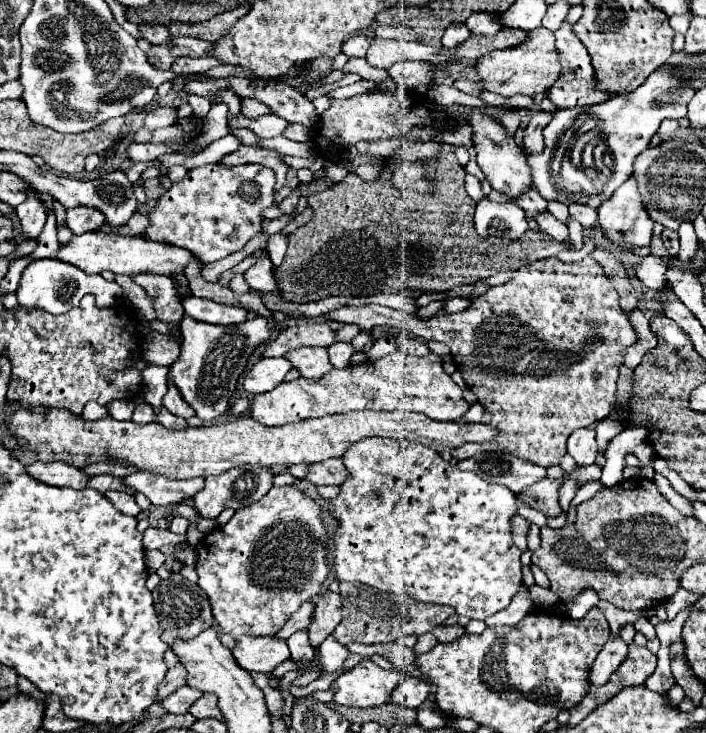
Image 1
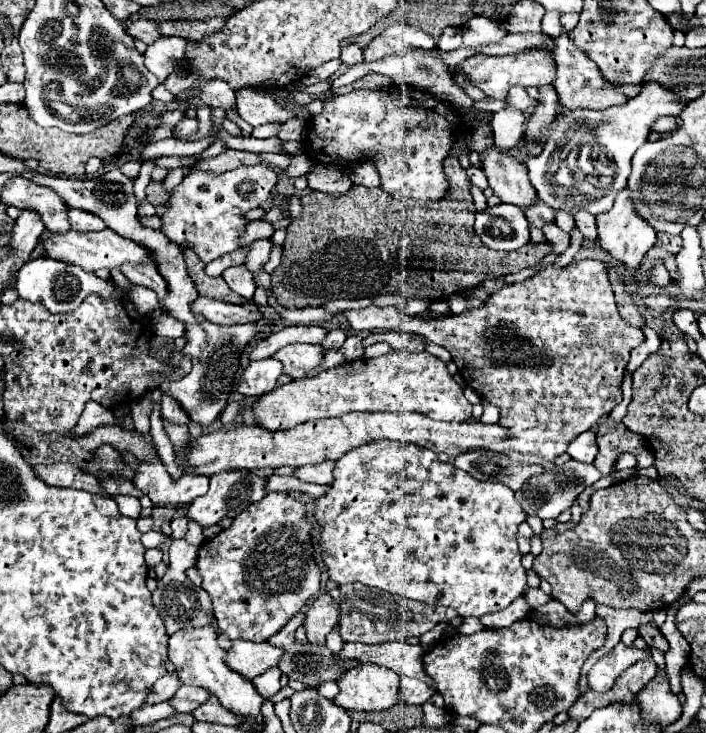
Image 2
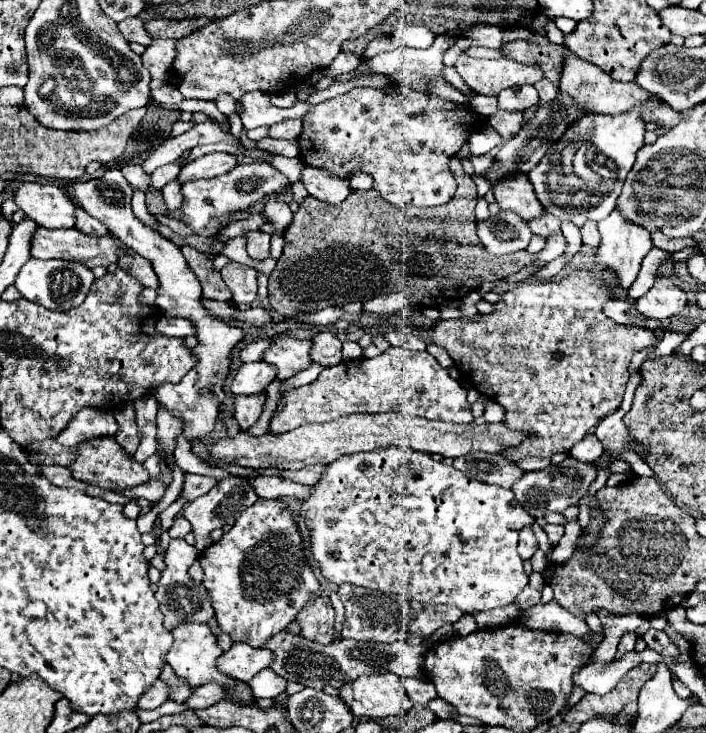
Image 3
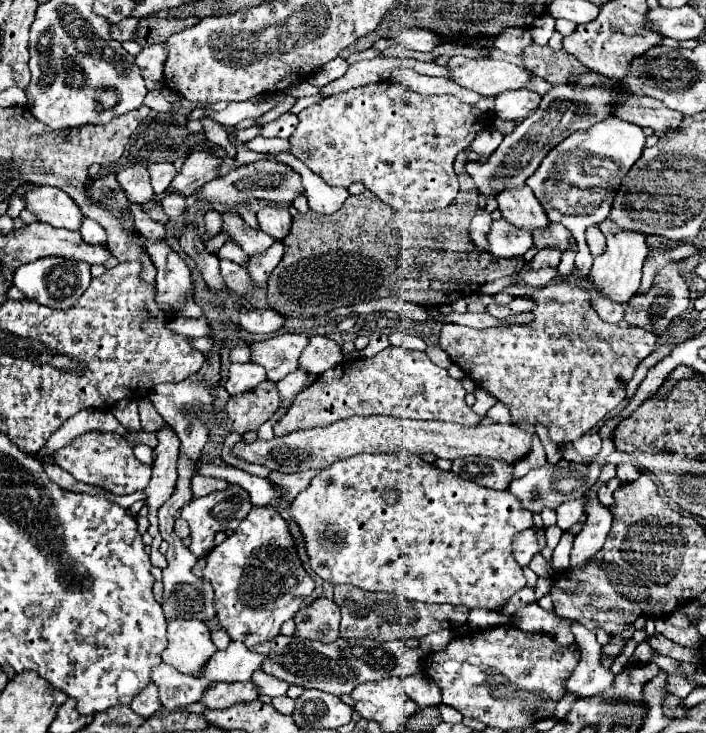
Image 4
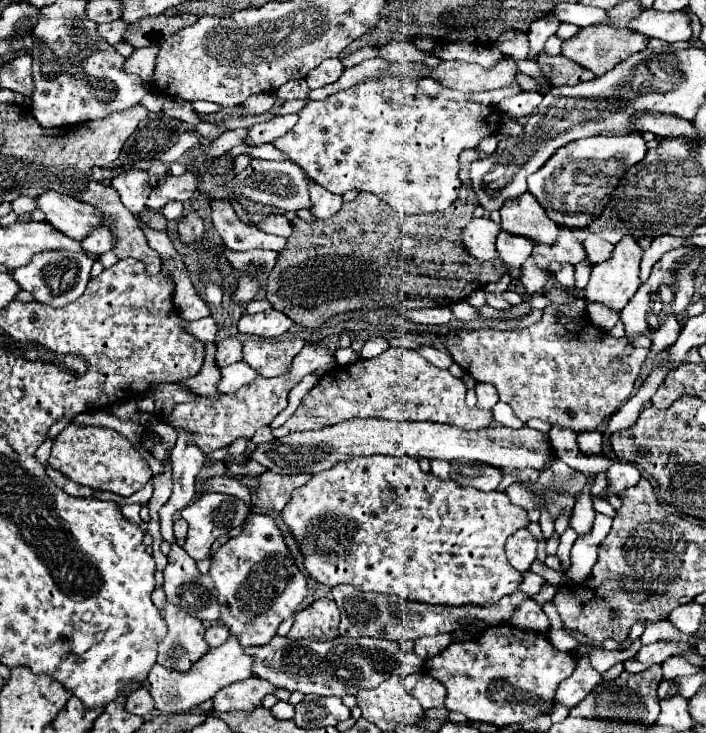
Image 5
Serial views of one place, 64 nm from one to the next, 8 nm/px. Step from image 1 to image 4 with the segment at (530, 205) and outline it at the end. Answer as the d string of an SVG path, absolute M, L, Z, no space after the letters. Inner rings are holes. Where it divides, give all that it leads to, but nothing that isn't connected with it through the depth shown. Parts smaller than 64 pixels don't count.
M548 222L548 226L534 230L534 244L538 248L556 246L564 252L564 250L568 250L568 240L570 240L568 230L558 222Z

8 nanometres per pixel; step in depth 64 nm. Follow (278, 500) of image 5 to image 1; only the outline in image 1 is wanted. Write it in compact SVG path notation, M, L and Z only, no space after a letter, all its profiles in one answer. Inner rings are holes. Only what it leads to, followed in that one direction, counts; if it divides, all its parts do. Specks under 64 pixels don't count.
M330 458L320 464L312 464L308 470L306 480L320 486L320 484L336 484L340 486L348 478L348 470L344 468L342 458Z

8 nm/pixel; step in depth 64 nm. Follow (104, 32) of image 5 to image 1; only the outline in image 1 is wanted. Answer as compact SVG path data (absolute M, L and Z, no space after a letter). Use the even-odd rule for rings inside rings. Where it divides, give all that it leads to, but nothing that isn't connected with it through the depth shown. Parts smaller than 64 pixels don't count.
M140 26L140 32L144 36L144 40L148 40L150 44L156 44L156 46L170 46L172 44L172 34L168 32L166 26Z

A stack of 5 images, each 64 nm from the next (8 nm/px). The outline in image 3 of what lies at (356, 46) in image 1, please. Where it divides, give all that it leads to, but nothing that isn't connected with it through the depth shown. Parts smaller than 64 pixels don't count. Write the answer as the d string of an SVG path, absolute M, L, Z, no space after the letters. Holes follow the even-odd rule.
M340 52L340 54L334 58L334 62L328 66L326 74L328 74L328 76L338 76L338 74L350 72L350 70L354 70L354 68L358 66L358 62L360 62L360 56L356 56L354 52Z

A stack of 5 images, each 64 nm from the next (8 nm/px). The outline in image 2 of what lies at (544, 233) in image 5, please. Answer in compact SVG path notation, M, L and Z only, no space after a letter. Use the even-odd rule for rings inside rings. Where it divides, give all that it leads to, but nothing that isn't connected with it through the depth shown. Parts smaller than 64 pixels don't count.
M492 144L480 156L482 170L490 182L490 188L502 202L516 204L522 210L538 202L536 190L528 180L526 166L518 160L512 160L512 156L508 156L508 150L500 150L496 144Z

